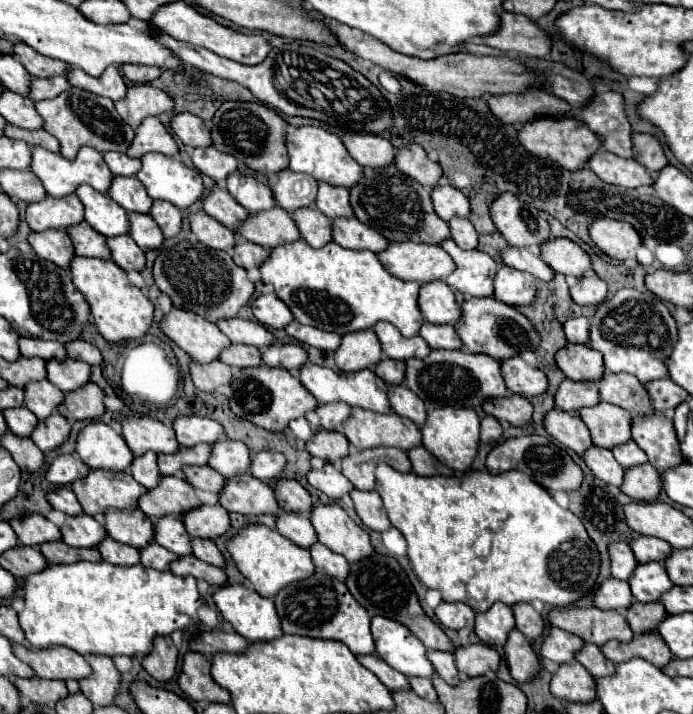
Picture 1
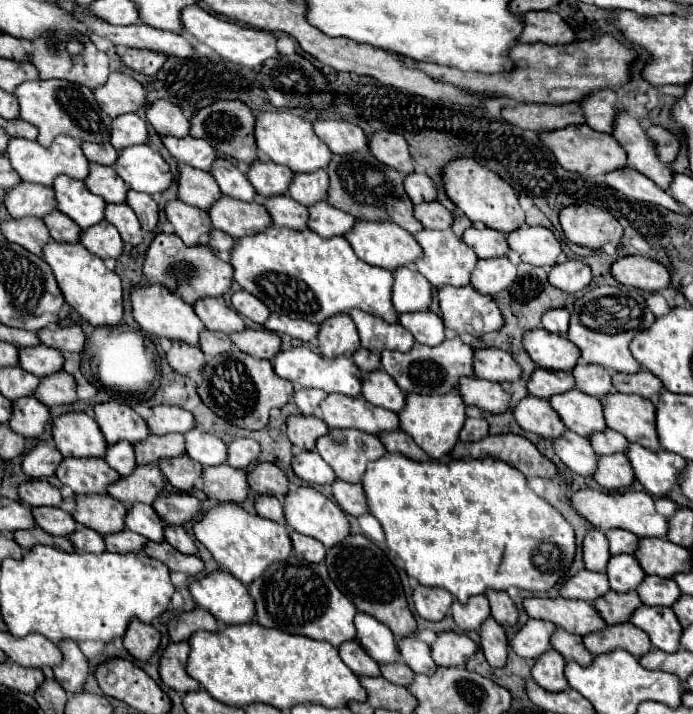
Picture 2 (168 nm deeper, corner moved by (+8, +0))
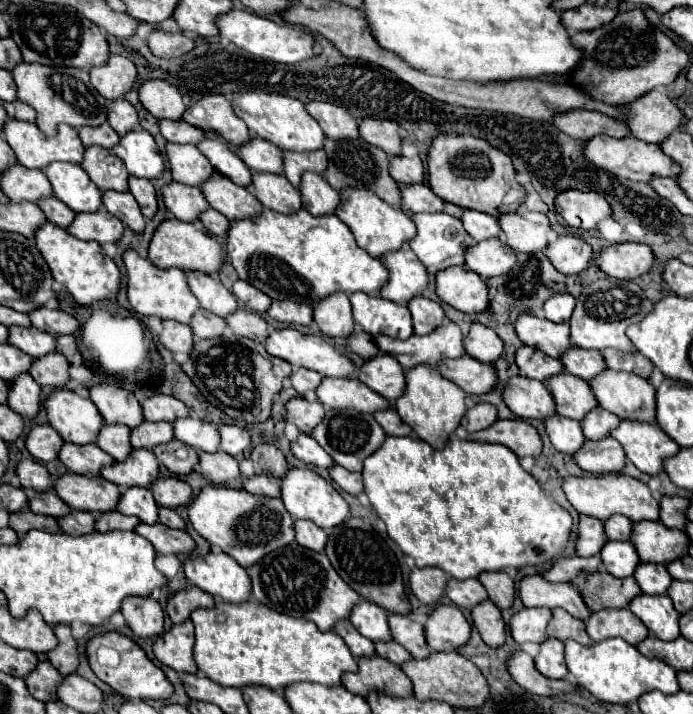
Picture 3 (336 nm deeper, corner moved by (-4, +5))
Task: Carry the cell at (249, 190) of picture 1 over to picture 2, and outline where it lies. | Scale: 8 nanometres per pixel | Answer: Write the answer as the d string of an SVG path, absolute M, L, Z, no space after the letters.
M214 159L216 163L212 163L212 177L216 179L220 191L224 195L230 195L234 199L240 199L240 201L252 201L256 197L256 191L254 187L250 185L250 181L246 179L246 175L242 175L236 165L228 159Z

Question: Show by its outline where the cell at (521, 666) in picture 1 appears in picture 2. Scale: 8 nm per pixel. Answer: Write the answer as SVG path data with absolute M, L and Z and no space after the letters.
M488 617L480 627L480 647L492 667L502 667L506 663L508 639L502 625L498 625L492 617Z

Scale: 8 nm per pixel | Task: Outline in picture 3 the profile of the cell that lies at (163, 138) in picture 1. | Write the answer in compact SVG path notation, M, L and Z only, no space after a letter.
M116 100L116 102L110 104L108 124L110 124L120 136L124 136L124 134L132 132L132 130L140 124L140 118L138 118L136 108L134 108L128 100Z

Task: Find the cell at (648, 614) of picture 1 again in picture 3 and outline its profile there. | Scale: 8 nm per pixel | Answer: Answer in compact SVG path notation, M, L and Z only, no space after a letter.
M596 572L592 576L580 576L572 580L592 612L604 608L628 608L628 604L642 594L638 582L630 578L614 578L608 572Z

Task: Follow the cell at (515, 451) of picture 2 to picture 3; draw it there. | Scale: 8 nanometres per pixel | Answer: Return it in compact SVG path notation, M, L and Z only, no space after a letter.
M496 420L488 430L468 434L468 440L504 444L520 458L532 456L538 458L542 452L542 438L538 430L524 420Z

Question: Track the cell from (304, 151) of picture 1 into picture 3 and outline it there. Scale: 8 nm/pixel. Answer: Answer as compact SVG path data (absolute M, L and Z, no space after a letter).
M252 90L252 92L242 92L234 96L234 110L246 122L254 138L268 140L282 150L316 152L324 148L324 138L326 138L324 132L320 130L318 122L304 110L304 104L296 98Z

